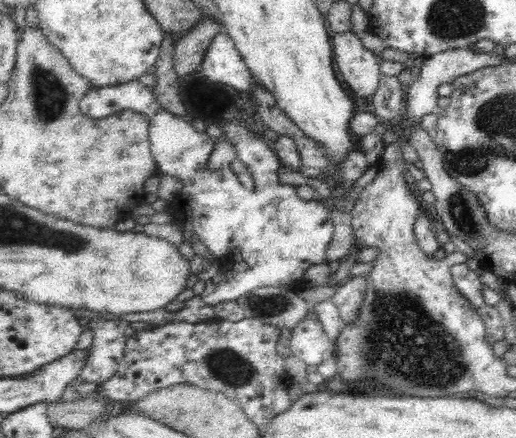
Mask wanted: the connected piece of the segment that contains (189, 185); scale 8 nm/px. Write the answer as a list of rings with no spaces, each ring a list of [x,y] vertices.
[[[139,80],[109,87],[91,88],[80,101],[80,109],[93,119],[108,118],[123,110],[131,110],[149,118],[150,152],[158,169],[157,175],[172,175],[183,183],[181,197],[191,207],[191,217],[185,221],[185,229],[193,232],[210,254],[224,260],[233,260],[237,251],[255,255],[255,275],[243,275],[243,279],[215,280],[217,287],[206,287],[200,297],[209,306],[221,301],[237,301],[245,293],[259,287],[286,288],[293,286],[296,291],[303,277],[313,266],[326,262],[330,244],[334,237],[334,220],[331,213],[352,211],[361,191],[379,173],[378,164],[373,164],[361,177],[351,182],[347,191],[337,192],[331,199],[319,201],[302,200],[297,187],[283,184],[280,168],[283,166],[275,150],[265,142],[265,138],[253,135],[245,123],[243,113],[231,121],[220,125],[224,139],[235,148],[236,158],[245,165],[247,173],[254,181],[252,190],[247,189],[229,166],[215,171],[206,168],[208,157],[214,148],[214,137],[207,132],[199,132],[183,117],[173,115],[155,100],[150,87]]]

